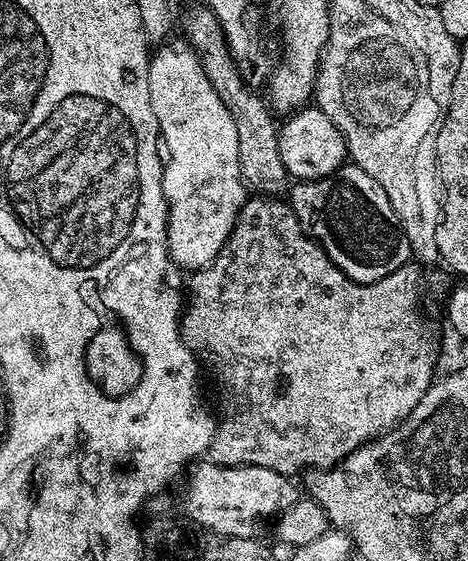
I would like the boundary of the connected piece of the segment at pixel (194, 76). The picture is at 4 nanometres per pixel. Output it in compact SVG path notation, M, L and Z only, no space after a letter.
M182 37L174 38L164 41L156 49L160 50L150 55L147 79L159 136L162 145L168 148L163 168L163 196L167 201L167 256L180 271L194 272L202 270L219 255L239 218L239 209L249 197L249 190L244 186L239 171L237 124L213 84L209 84L209 76L205 76L195 49Z

